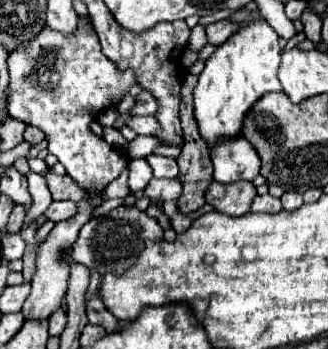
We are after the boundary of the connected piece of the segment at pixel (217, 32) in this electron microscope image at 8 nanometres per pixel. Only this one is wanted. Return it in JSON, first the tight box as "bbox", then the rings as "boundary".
{"bbox":[206,21,240,45],"boundary":[[[216,21],[216,23],[210,23],[206,27],[206,35],[208,35],[208,43],[212,45],[222,45],[230,33],[234,33],[240,25],[238,23],[232,23],[232,21]]]}

